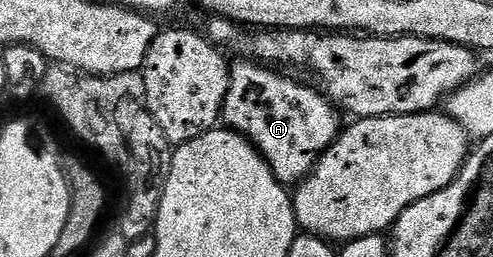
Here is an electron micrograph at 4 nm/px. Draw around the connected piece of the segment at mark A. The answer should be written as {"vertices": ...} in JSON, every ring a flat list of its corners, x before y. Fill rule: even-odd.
{"vertices":[[254,60,245,61,235,61,230,67,230,87,222,105,221,121,237,134,243,134,258,149,278,182,293,187,311,174,320,155,342,133,343,115,313,85,293,82,286,75,289,73,281,69]]}

